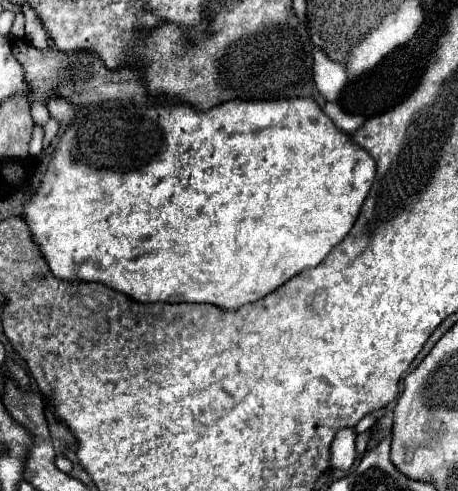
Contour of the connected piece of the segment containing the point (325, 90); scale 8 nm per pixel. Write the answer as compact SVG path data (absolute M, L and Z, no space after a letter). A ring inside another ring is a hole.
M314 47L314 83L326 101L336 101L346 85L346 73L340 63L330 61L318 47Z

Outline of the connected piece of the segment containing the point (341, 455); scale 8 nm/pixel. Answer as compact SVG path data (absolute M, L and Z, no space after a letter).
M342 429L336 433L332 447L330 447L330 467L348 471L352 463L356 461L356 447L354 447L356 435L354 429Z

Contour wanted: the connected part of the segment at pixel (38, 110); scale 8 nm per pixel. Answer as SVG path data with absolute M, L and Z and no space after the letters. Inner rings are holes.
M34 103L32 105L32 119L34 119L36 125L44 127L48 123L48 119L50 119L50 113L48 113L48 109L42 103Z

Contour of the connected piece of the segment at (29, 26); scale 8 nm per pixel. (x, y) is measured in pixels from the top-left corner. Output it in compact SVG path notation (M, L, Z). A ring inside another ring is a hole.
M22 5L20 11L26 17L26 37L28 37L28 41L38 49L46 49L48 47L46 33L44 33L44 29L42 29L38 17L36 17L36 11L32 7L24 7L24 5Z

